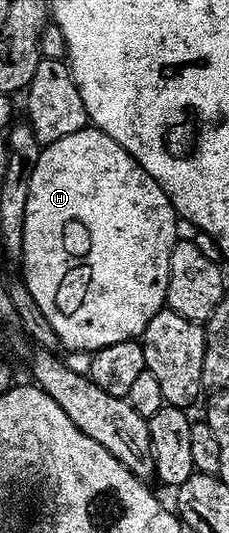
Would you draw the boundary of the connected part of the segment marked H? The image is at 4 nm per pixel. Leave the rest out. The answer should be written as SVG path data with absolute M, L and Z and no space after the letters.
M94 125L82 127L77 133L69 133L69 137L61 137L57 141L46 144L40 150L37 157L37 169L33 169L33 178L29 181L29 201L25 201L25 229L23 230L23 257L21 266L21 278L26 283L33 301L45 313L45 321L53 325L53 331L57 333L60 344L71 351L87 351L94 353L105 345L117 345L117 341L129 341L139 339L143 334L145 325L153 321L157 312L164 310L169 289L169 257L173 253L175 244L180 238L180 224L177 222L175 206L169 201L169 197L157 185L145 169L131 154L128 153L113 137L109 137L104 131Z

